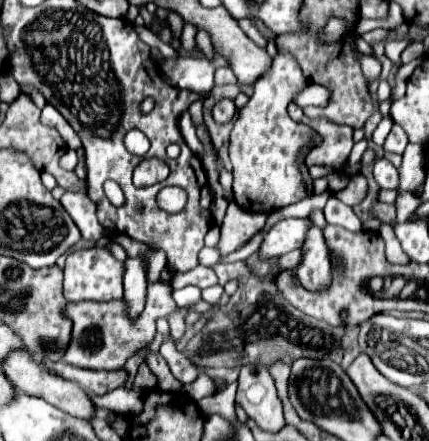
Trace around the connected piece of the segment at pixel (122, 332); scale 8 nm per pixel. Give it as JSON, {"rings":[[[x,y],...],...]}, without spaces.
{"rings":[[[163,280],[149,282],[147,302],[145,302],[143,314],[139,314],[137,320],[127,318],[127,304],[121,298],[115,302],[67,302],[67,306],[63,308],[63,316],[71,318],[73,330],[71,330],[71,342],[65,350],[63,360],[79,368],[119,370],[125,366],[125,362],[133,354],[147,350],[151,346],[155,338],[157,318],[169,316],[177,310],[181,308],[173,300],[173,288]]]}

